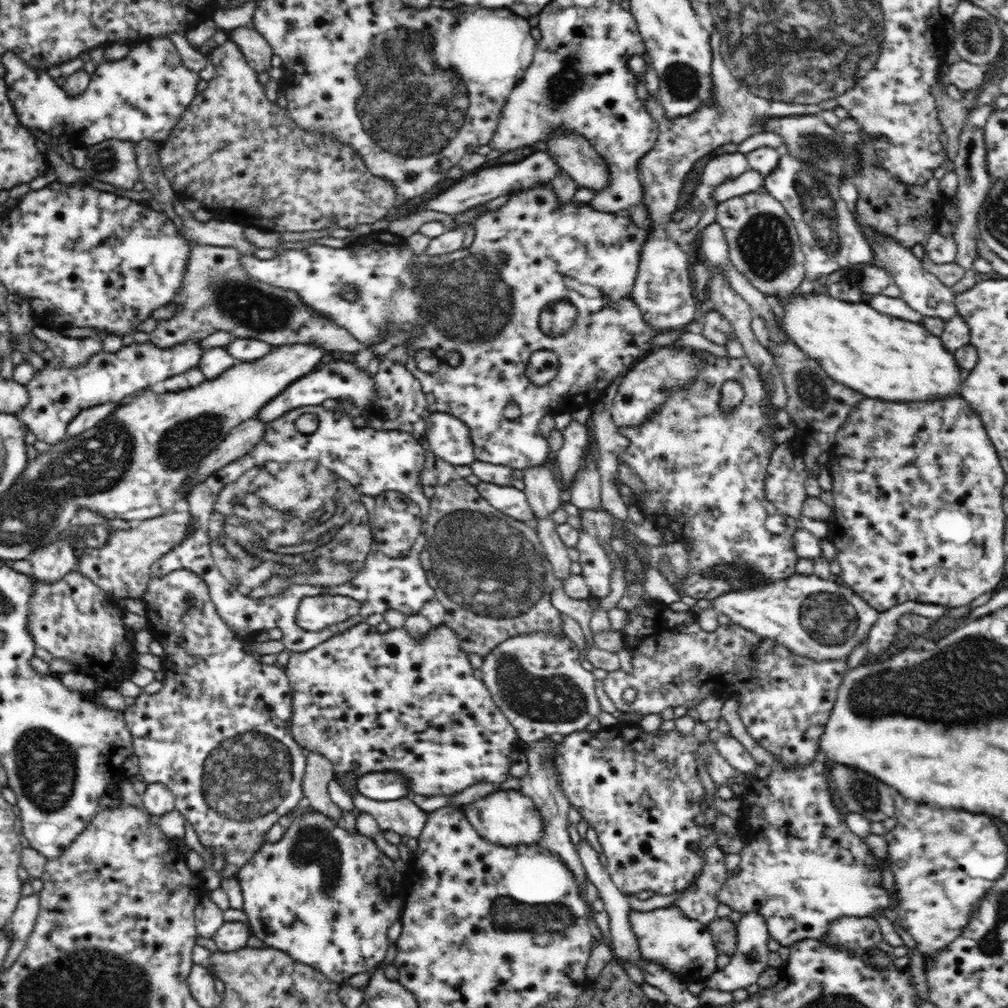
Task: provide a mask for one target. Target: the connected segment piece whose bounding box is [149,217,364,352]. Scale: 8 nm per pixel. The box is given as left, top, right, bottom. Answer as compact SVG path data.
M176 217L173 222L179 232L185 236L185 240L191 246L188 265L185 269L184 281L180 284L180 290L176 292L174 300L170 303L180 308L179 313L171 319L158 320L156 330L150 334L150 343L158 348L171 348L176 344L182 344L186 340L193 342L202 341L210 334L222 330L228 332L234 338L255 339L266 342L270 347L292 346L292 344L312 344L324 350L340 350L340 352L358 352L364 348L356 338L350 335L347 329L338 326L333 320L313 312L306 306L293 290L274 288L265 282L260 282L246 274L242 267L242 255L236 247L200 246L196 241L186 237L181 218Z

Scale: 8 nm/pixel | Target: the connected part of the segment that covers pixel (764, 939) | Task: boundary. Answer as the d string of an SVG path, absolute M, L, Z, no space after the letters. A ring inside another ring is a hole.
M756 912L743 914L737 921L736 934L737 944L736 953L731 957L727 966L718 969L714 974L704 980L704 988L712 990L721 990L722 992L732 992L732 990L746 989L750 984L756 984L760 974L768 968L768 939L770 933L766 926L766 919Z

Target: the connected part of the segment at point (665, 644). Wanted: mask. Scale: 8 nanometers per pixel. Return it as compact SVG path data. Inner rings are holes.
M647 594L645 599L646 604L639 611L626 611L631 621L621 630L625 648L632 656L633 671L614 670L608 672L604 680L604 691L621 714L660 715L667 708L696 708L706 696L736 698L739 701L737 712L748 734L760 747L774 755L781 766L796 768L819 760L822 756L819 752L820 738L836 705L837 692L848 674L848 658L816 662L802 655L796 656L775 640L762 638L731 621L730 627L718 624L715 631L708 633L700 627L697 614L692 611L676 613ZM627 688L636 691L634 702L626 702L622 698Z

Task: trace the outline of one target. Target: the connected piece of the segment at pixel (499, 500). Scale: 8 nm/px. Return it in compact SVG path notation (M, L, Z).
M480 482L477 486L479 495L487 500L496 511L503 512L520 522L532 518L530 505L522 490L510 486L498 486Z

